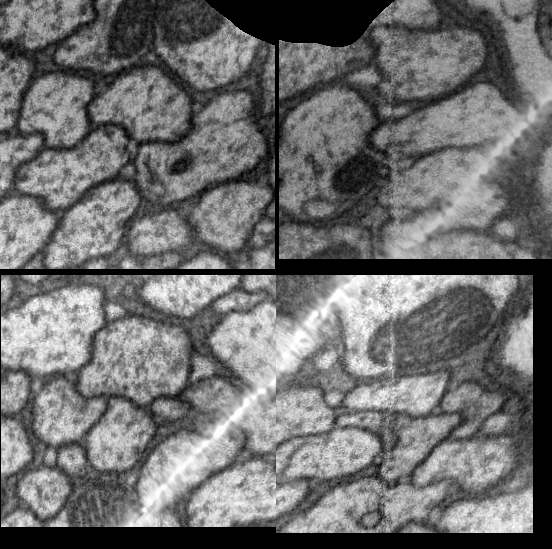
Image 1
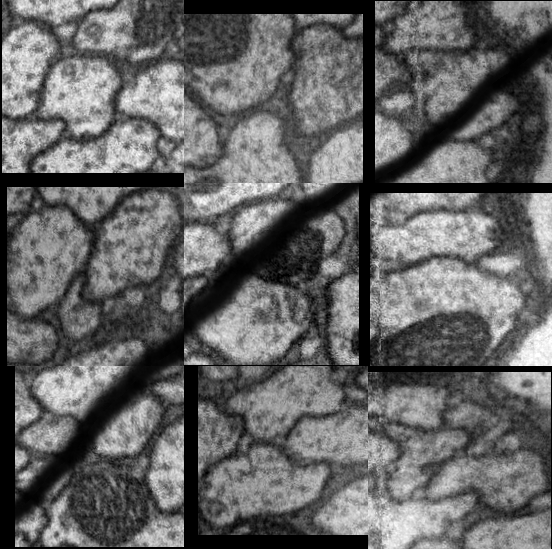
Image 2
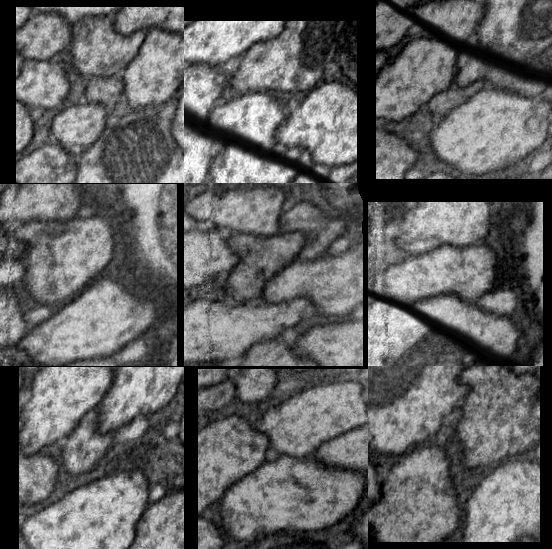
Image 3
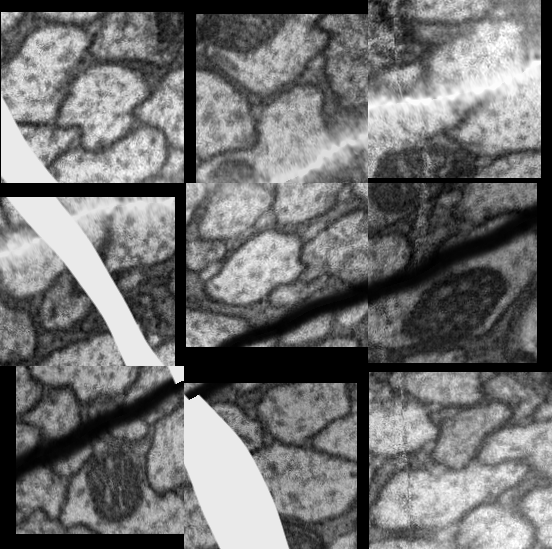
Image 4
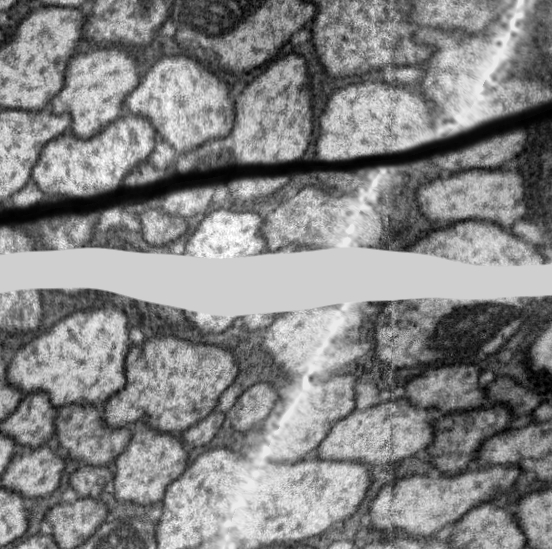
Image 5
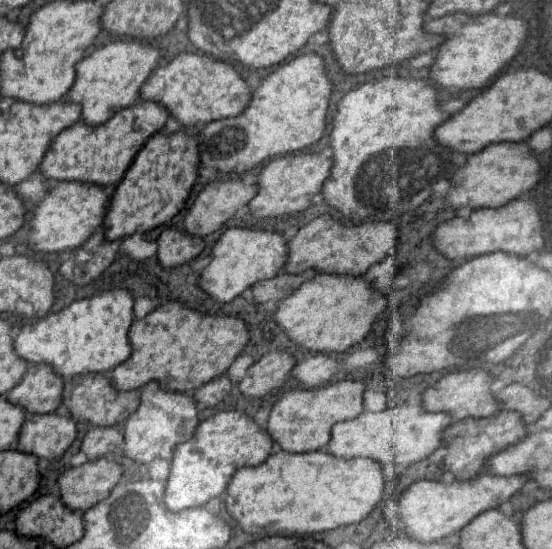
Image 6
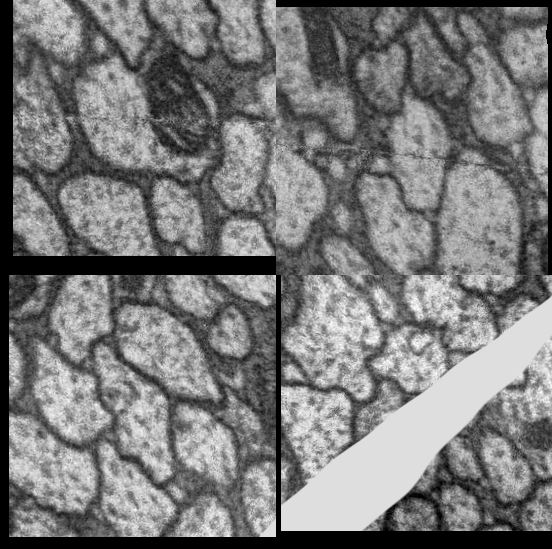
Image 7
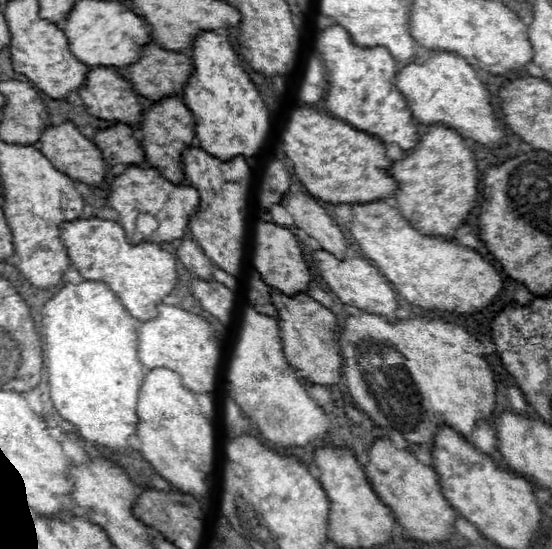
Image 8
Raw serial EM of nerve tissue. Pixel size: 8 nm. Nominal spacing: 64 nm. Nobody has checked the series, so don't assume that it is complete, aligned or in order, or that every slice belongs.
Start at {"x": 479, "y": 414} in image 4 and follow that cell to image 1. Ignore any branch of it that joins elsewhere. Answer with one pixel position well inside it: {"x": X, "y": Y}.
{"x": 418, "y": 438}

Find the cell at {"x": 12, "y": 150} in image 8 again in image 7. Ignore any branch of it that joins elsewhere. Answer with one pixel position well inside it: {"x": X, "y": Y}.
{"x": 544, "y": 422}

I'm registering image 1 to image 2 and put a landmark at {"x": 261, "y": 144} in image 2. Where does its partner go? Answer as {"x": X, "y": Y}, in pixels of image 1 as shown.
{"x": 241, "y": 112}

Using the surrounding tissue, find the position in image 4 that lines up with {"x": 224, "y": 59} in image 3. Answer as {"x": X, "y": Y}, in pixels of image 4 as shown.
{"x": 74, "y": 28}

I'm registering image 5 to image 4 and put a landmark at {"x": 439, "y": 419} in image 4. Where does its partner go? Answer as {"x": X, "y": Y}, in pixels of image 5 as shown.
{"x": 427, "y": 430}

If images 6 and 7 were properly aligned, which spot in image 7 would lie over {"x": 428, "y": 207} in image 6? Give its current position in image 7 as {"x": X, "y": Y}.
{"x": 211, "y": 86}

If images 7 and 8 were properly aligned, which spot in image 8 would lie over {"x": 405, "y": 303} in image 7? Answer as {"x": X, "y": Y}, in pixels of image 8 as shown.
{"x": 165, "y": 254}

